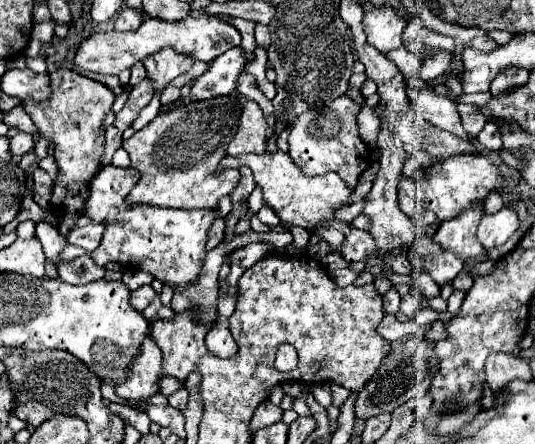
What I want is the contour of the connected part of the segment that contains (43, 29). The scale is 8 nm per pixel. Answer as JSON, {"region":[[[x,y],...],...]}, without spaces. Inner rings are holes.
{"region":[[[53,21],[35,23],[35,27],[33,27],[33,39],[47,43],[47,41],[53,39],[53,29],[55,29],[55,23]]]}

